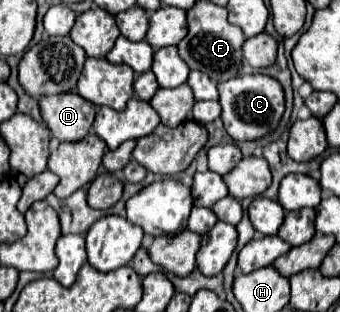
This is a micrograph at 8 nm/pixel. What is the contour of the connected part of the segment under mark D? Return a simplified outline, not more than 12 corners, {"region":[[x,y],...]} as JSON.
{"region":[[76,92],[38,100],[60,140],[82,140],[96,106]]}

